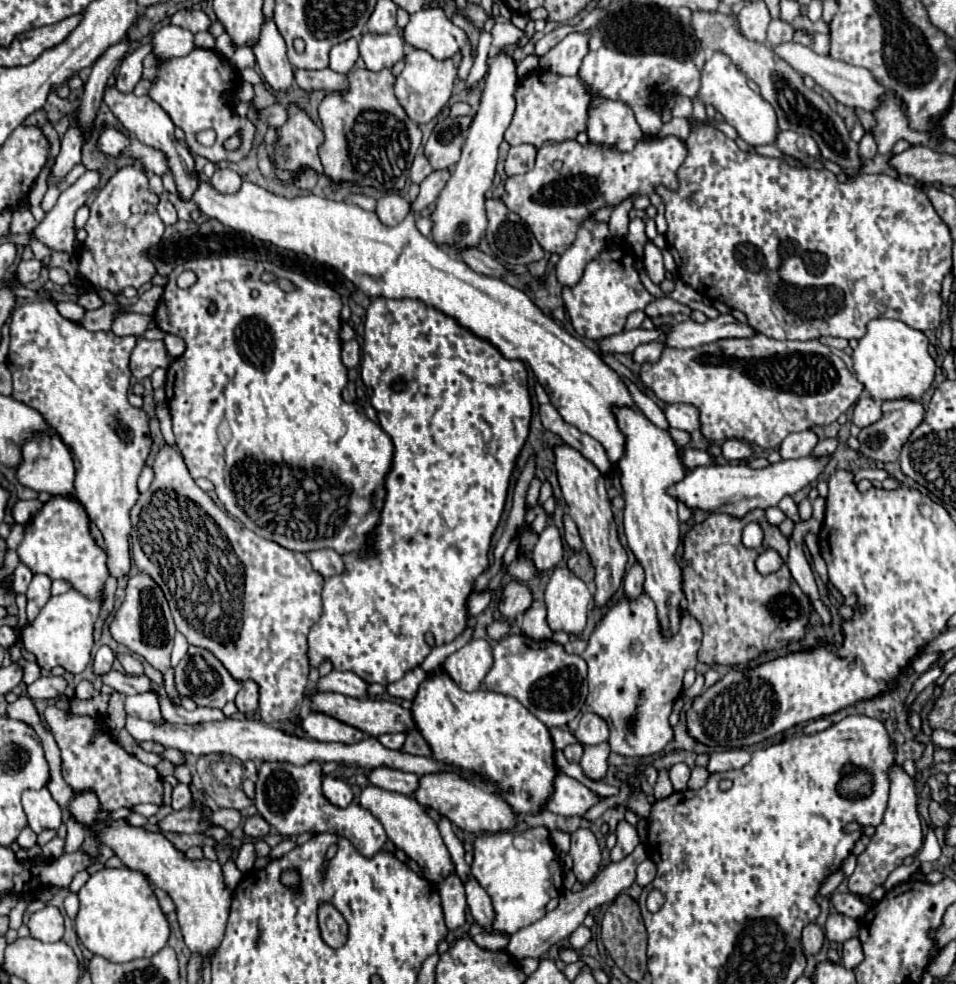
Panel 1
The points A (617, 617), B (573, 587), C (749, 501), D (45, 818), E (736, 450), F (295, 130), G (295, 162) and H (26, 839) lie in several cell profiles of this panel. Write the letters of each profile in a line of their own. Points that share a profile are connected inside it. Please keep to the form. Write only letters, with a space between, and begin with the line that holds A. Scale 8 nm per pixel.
A
B
C
D
E
F G
H

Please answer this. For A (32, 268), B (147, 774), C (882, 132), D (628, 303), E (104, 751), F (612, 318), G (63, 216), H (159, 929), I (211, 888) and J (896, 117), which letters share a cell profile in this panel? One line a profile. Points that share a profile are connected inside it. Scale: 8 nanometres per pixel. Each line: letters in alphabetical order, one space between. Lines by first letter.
A
B E
C J
D F
G
H
I

